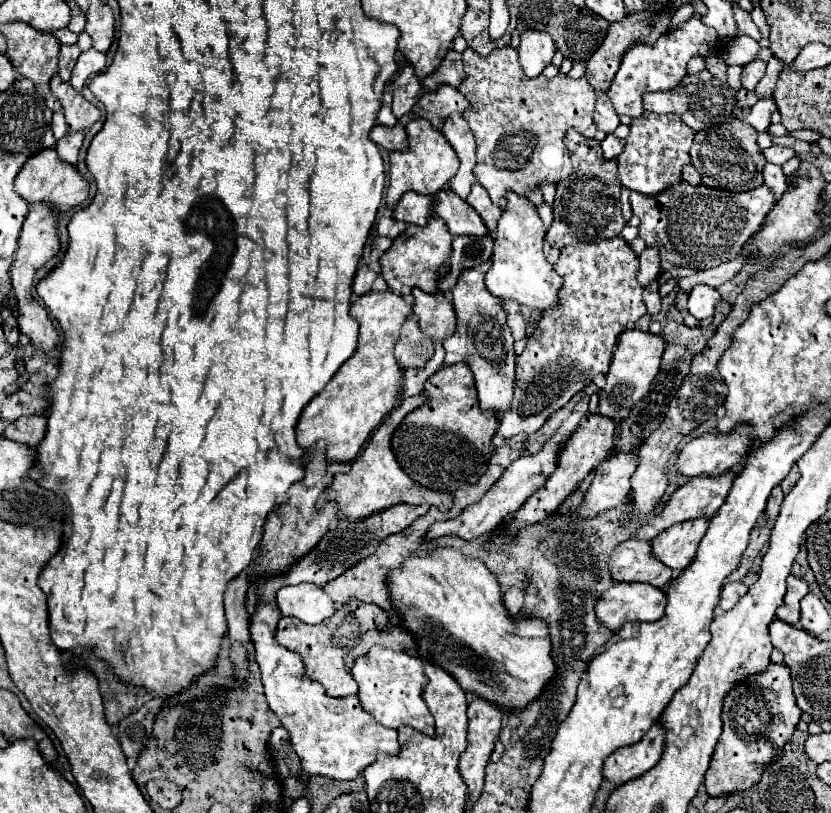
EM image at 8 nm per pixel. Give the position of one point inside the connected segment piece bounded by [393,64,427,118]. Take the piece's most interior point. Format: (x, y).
(406, 89)

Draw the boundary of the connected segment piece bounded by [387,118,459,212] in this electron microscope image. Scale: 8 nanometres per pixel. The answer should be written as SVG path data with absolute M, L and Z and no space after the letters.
M415 118L407 126L407 152L391 152L391 174L389 174L389 190L387 190L387 208L393 212L397 202L405 192L419 192L419 194L437 194L457 172L459 160L451 144L445 136L429 124L425 118Z

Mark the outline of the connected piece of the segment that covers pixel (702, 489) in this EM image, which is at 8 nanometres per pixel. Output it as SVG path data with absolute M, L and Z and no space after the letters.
M729 470L729 472L723 472L721 476L695 476L693 480L689 480L687 484L683 484L669 500L669 504L655 516L651 518L647 524L643 524L639 530L637 530L637 536L635 538L645 538L645 540L651 540L655 536L659 536L663 530L667 530L669 526L673 524L679 524L679 522L685 522L685 520L693 520L697 516L713 516L721 504L725 502L725 496L729 494L729 486L733 484L735 480L735 472Z

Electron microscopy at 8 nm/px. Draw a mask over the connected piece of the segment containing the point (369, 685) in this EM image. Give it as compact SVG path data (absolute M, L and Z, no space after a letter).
M373 646L365 656L355 660L351 674L359 684L357 696L361 700L361 706L371 712L377 722L393 730L397 730L399 726L413 726L415 730L427 736L435 734L435 720L421 696L425 682L429 682L425 680L421 658L411 656L407 652L395 652L389 648Z

